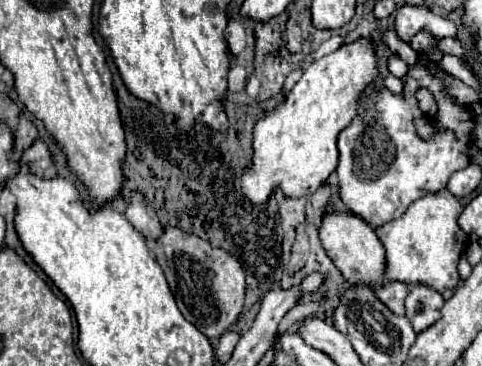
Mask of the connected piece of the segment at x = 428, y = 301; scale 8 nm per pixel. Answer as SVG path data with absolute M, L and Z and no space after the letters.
M416 284L406 298L406 318L412 322L416 332L422 332L440 318L442 304L444 298L440 292L430 286Z

